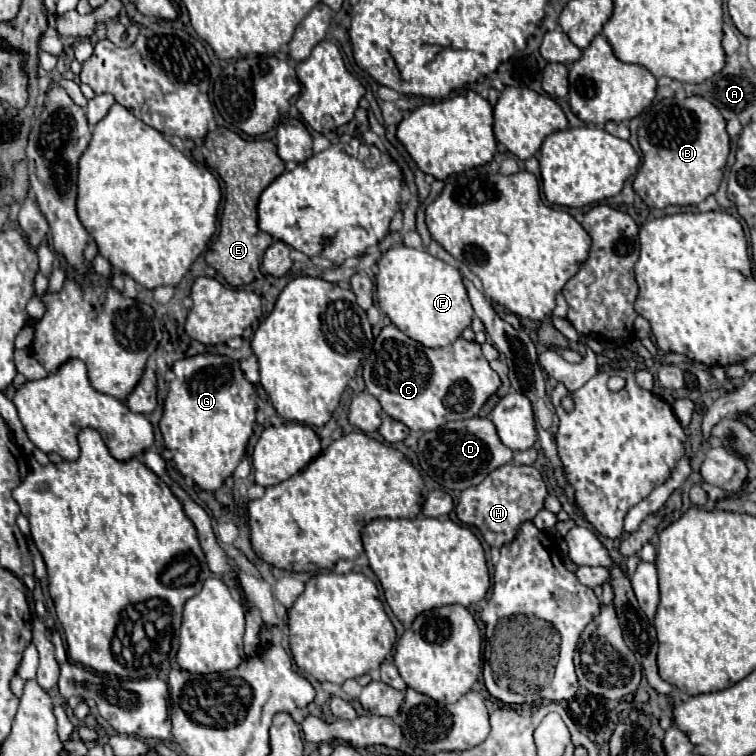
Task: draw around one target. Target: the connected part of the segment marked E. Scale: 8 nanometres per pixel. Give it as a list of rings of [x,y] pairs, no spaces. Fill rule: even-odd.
[[[216,128],[208,132],[204,140],[206,166],[216,170],[226,184],[226,202],[220,218],[220,234],[206,252],[206,264],[212,266],[230,286],[246,286],[254,280],[258,272],[260,258],[272,244],[272,236],[260,232],[256,204],[262,190],[284,172],[284,162],[280,160],[276,146],[270,140],[244,140],[236,132],[226,128]]]

